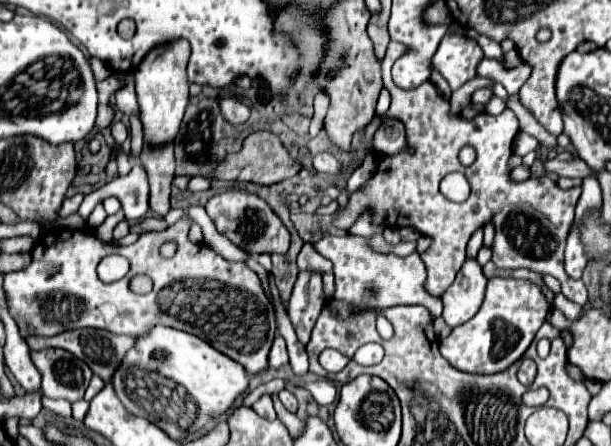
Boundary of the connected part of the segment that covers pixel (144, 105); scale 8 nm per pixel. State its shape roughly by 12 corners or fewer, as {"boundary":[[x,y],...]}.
{"boundary":[[188,40],[150,52],[134,86],[144,144],[162,148],[188,104]]}

